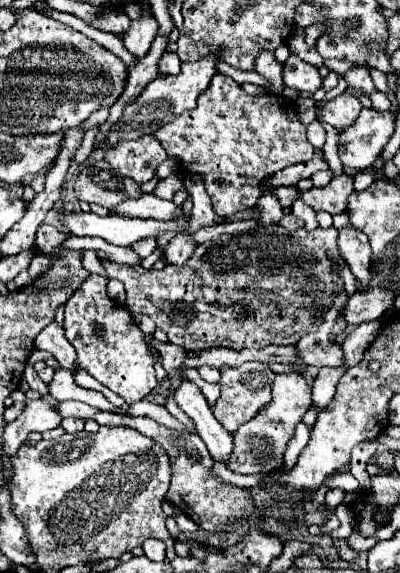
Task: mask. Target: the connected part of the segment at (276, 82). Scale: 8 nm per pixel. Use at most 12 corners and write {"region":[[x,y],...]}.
{"region":[[260,53],[254,71],[282,93],[282,65],[274,53]]}

